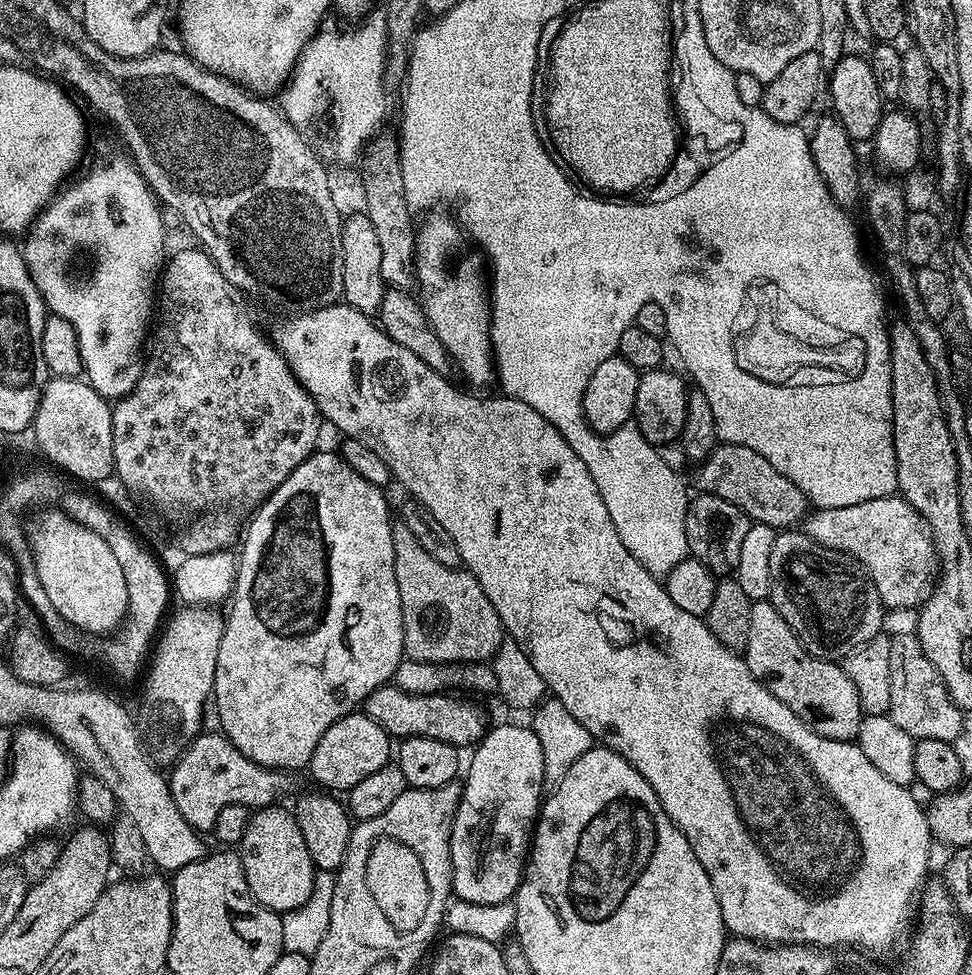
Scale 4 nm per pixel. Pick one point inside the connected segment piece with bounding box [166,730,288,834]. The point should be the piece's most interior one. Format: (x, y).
(210, 772)

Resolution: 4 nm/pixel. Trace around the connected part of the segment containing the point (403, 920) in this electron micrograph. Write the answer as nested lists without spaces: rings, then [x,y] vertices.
[[[372,836],[368,840],[368,860],[364,860],[364,888],[368,888],[368,896],[376,900],[376,896],[388,896],[384,904],[380,904],[380,916],[387,913],[392,920],[392,928],[396,932],[416,932],[424,920],[428,920],[428,904],[432,904],[432,884],[428,884],[428,873],[423,869],[424,860],[413,856],[414,846],[397,842],[396,836]]]

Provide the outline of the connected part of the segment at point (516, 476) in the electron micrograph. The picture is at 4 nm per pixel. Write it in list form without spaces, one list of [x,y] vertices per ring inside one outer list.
[[[337,302],[293,316],[296,317],[277,330],[274,343],[298,382],[314,398],[321,417],[327,423],[329,420],[338,431],[345,432],[343,435],[347,439],[370,446],[370,450],[374,450],[374,454],[390,466],[393,481],[397,485],[400,483],[411,499],[422,502],[422,506],[434,514],[434,519],[445,528],[446,534],[454,538],[461,565],[478,578],[505,633],[529,656],[547,691],[562,702],[597,745],[626,758],[626,762],[630,762],[630,766],[634,766],[634,770],[650,782],[650,790],[654,790],[662,810],[666,810],[674,826],[682,830],[686,842],[690,842],[690,850],[694,850],[698,862],[702,862],[702,870],[706,870],[714,886],[725,929],[741,940],[771,945],[810,944],[830,949],[855,946],[865,953],[888,952],[904,935],[907,937],[908,923],[912,920],[912,903],[915,900],[917,903],[918,893],[930,876],[928,859],[932,856],[934,841],[927,811],[905,785],[890,782],[890,778],[886,778],[886,774],[882,774],[882,770],[866,758],[859,743],[822,738],[822,734],[804,724],[802,718],[790,710],[790,706],[778,702],[766,686],[756,681],[743,655],[722,646],[722,642],[710,634],[707,623],[701,617],[686,614],[686,610],[670,602],[670,594],[666,594],[663,583],[649,574],[642,562],[638,562],[638,558],[622,546],[622,538],[618,538],[618,530],[614,530],[614,522],[610,522],[610,510],[606,510],[606,502],[602,502],[602,494],[598,494],[598,486],[594,486],[594,478],[590,478],[586,462],[570,450],[570,442],[566,442],[563,434],[554,430],[554,426],[550,426],[538,410],[526,406],[526,402],[518,402],[503,394],[480,396],[484,394],[455,388],[449,377],[426,366],[418,354],[410,354],[406,346],[398,346],[398,342],[385,334],[369,313],[354,310],[349,304]]]

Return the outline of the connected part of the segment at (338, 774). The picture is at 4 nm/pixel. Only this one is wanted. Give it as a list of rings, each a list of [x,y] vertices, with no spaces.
[[[357,710],[338,718],[338,722],[334,722],[330,730],[322,734],[312,755],[310,773],[312,772],[313,778],[320,783],[317,785],[321,789],[346,794],[351,788],[358,786],[362,778],[374,774],[374,770],[382,770],[382,766],[389,764],[393,756],[393,737],[389,736],[388,731],[382,726],[378,726],[374,718],[365,716],[363,711]]]

